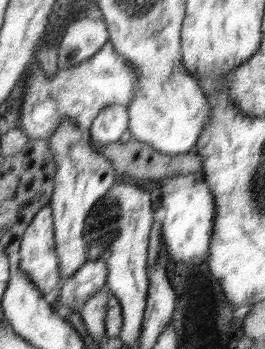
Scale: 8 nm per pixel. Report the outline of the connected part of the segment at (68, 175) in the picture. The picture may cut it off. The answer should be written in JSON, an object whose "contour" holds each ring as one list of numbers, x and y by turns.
{"contour":[[65,117,60,121,57,130,48,141,57,165,53,192,49,201,53,215,55,252,60,260,60,276,68,280,87,263,85,221,94,204,108,193,117,177,111,161,91,148,91,133,79,129,71,119]]}

